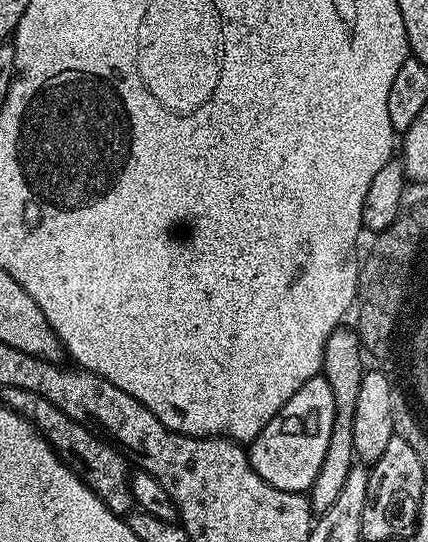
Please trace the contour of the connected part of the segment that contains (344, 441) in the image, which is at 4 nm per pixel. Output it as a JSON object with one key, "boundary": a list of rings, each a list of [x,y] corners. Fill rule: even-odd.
{"boundary":[[[341,325],[331,334],[325,345],[322,376],[329,381],[329,389],[333,389],[335,402],[335,424],[333,433],[329,437],[329,449],[325,449],[325,461],[321,461],[321,469],[313,481],[309,498],[311,509],[316,516],[326,513],[340,496],[341,487],[345,484],[345,477],[349,475],[351,467],[356,466],[355,446],[353,445],[353,413],[357,409],[357,393],[361,393],[361,381],[365,364],[365,350],[359,340],[359,332],[347,325]]]}

